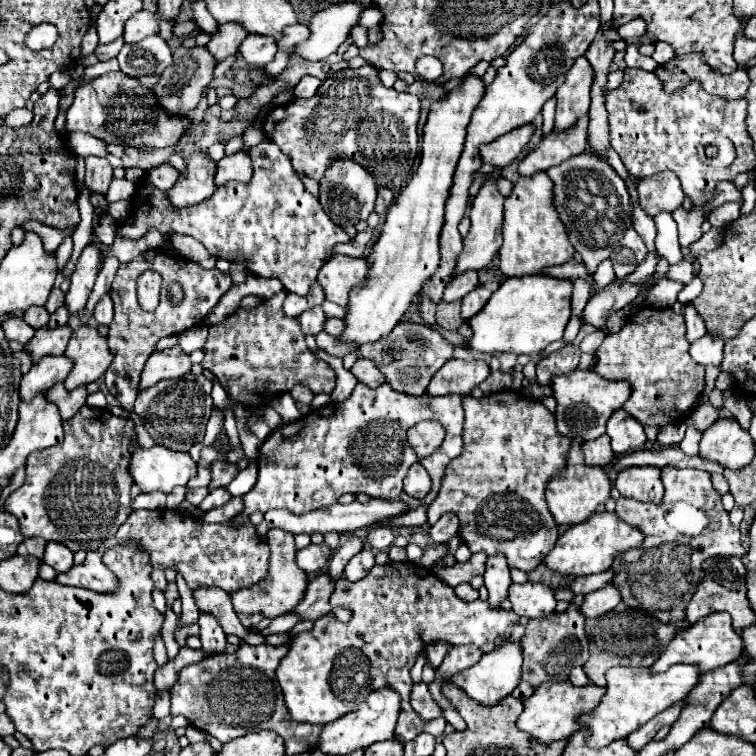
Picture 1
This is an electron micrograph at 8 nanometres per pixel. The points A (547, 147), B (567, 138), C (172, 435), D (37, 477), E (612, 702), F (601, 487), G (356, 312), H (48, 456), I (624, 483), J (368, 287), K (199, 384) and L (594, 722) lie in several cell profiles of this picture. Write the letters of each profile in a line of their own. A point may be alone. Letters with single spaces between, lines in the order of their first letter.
A B
C K
D H
E L
F
G J
I

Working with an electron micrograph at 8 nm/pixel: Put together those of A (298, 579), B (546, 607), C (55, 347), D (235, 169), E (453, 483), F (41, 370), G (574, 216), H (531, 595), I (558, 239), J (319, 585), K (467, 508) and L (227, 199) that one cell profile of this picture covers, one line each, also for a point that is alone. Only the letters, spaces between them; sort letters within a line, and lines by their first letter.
A
B H
C
D
E K
F
G
I
J
L

